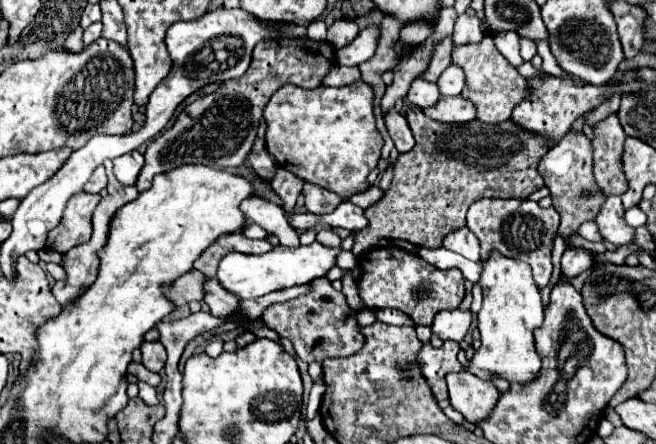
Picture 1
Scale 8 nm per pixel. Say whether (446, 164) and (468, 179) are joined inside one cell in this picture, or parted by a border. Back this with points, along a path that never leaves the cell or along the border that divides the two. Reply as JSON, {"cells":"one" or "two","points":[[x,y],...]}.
{"cells":"one","points":[[461,166]]}

